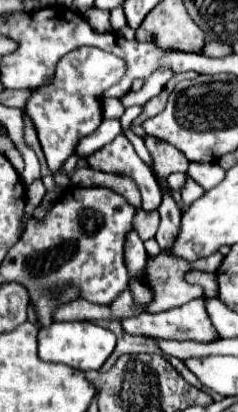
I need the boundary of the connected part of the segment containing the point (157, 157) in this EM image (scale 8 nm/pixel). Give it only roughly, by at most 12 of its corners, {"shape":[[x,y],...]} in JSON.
{"shape":[[145,137],[157,177],[187,171],[181,151],[155,137]]}

